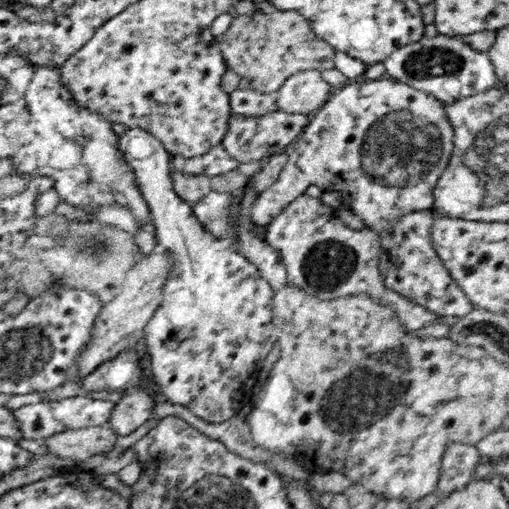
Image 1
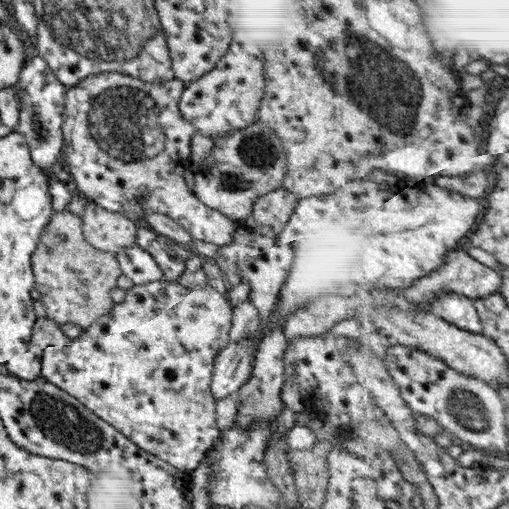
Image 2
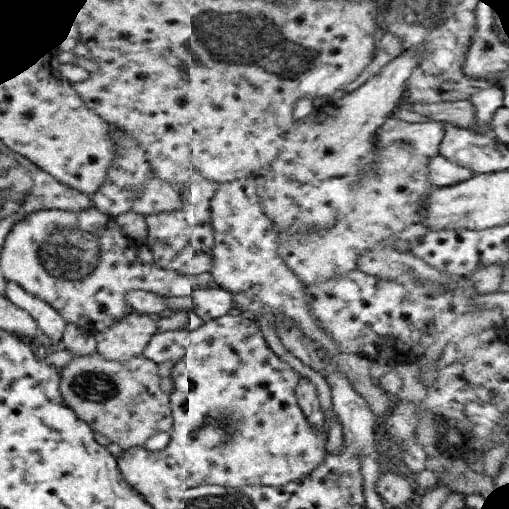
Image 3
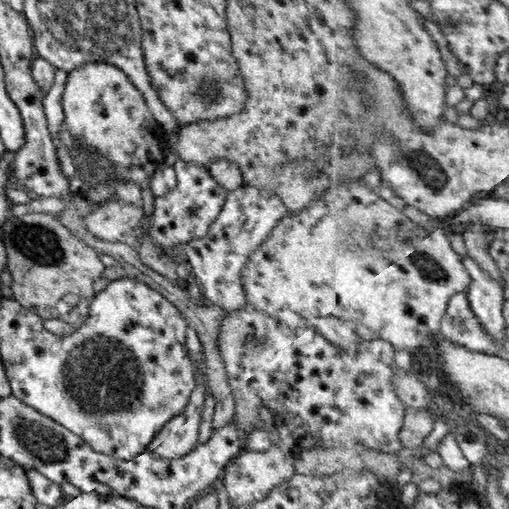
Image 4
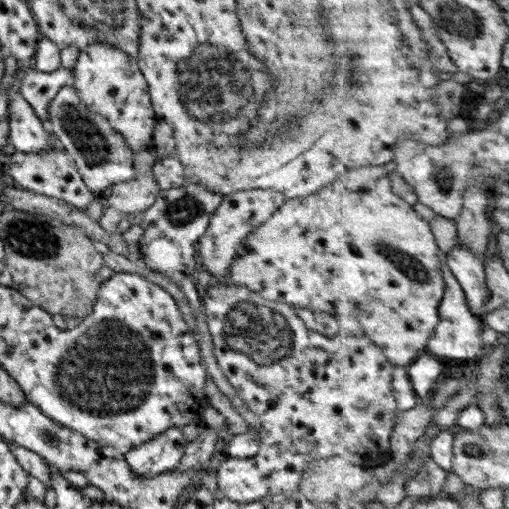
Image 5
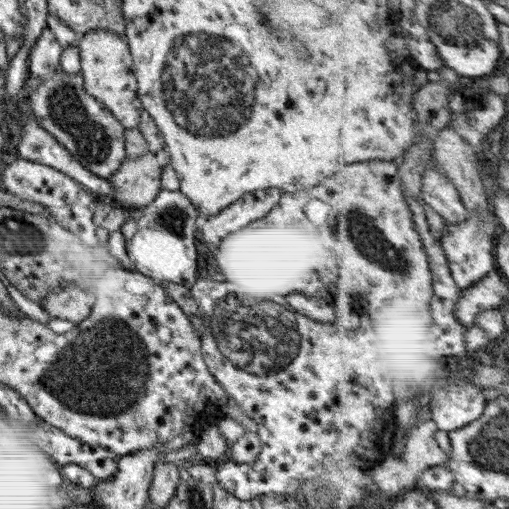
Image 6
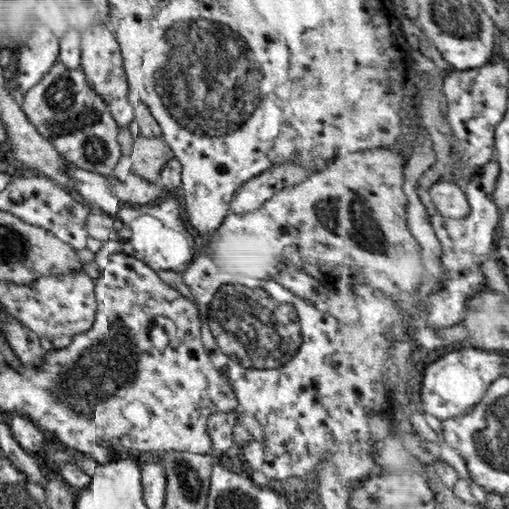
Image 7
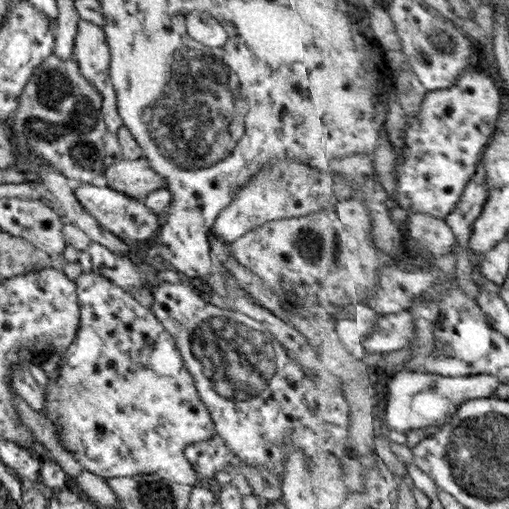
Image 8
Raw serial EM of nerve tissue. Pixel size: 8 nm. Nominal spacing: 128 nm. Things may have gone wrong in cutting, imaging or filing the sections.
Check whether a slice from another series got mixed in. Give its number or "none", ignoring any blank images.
none

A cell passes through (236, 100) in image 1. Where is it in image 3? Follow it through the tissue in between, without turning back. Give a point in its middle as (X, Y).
(171, 347)

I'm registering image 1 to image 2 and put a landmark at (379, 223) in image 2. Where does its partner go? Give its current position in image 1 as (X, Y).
(222, 335)

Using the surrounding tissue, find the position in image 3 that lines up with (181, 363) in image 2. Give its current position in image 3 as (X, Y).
(259, 394)

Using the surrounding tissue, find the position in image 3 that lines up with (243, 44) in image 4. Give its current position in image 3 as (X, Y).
(107, 106)

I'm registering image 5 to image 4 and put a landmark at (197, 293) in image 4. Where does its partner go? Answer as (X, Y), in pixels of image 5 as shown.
(205, 287)

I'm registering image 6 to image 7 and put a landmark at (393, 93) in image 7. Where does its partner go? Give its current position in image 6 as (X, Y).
(392, 101)

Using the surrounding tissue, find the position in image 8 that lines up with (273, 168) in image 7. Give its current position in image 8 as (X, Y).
(259, 202)

